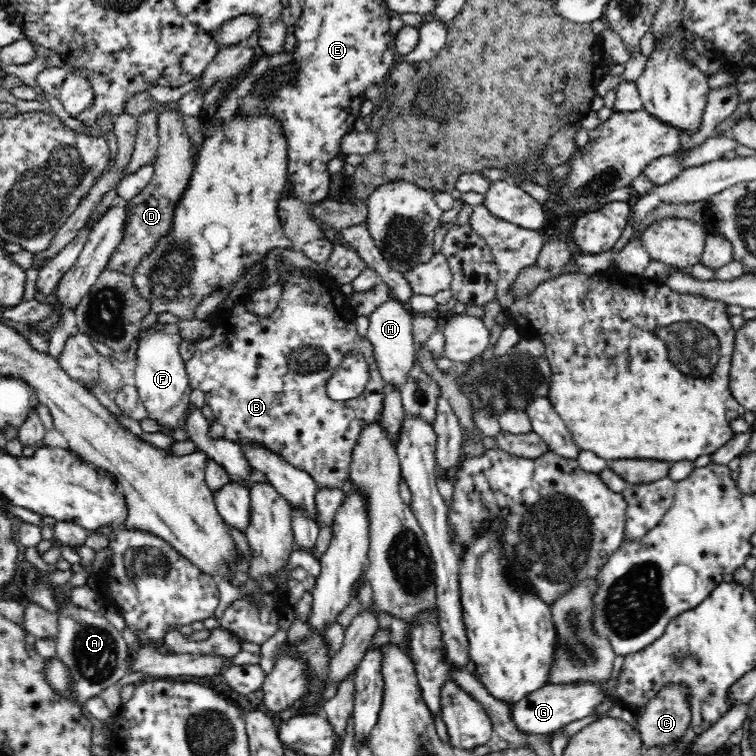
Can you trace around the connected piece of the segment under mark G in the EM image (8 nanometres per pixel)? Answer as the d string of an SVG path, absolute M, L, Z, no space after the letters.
M578 681L568 684L548 684L538 691L530 692L526 699L512 706L512 719L516 727L524 733L551 734L558 728L590 716L606 699L604 684L590 681Z

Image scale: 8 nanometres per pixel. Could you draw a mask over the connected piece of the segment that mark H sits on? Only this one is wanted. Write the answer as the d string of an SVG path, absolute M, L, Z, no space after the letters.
M394 298L380 304L372 314L368 315L369 327L366 337L373 345L373 353L379 371L385 384L393 384L400 389L408 382L410 370L414 366L416 348L411 323L413 317L414 313L408 309L407 305L394 300Z

